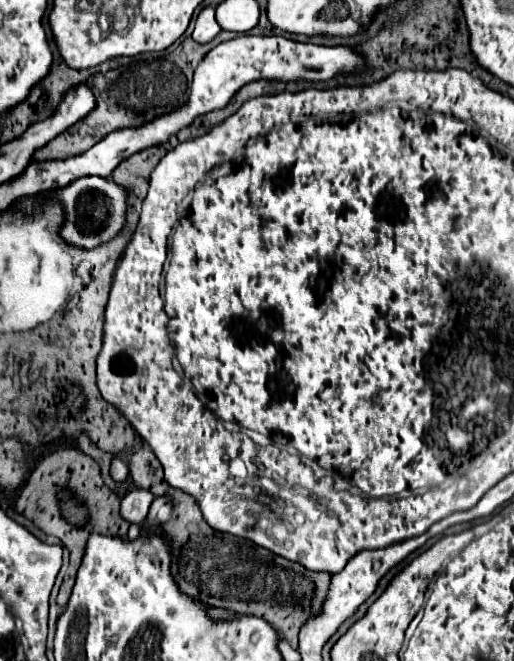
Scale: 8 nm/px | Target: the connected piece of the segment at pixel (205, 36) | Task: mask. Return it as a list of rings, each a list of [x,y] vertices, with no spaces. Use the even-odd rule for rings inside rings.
[[[204,7],[202,13],[196,19],[196,27],[192,33],[192,39],[196,43],[208,43],[212,41],[212,37],[216,37],[220,33],[220,25],[214,19],[214,7]]]

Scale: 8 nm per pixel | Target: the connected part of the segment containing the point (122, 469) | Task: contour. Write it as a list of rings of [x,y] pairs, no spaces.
[[[115,457],[112,460],[110,475],[112,479],[116,479],[118,483],[122,483],[122,481],[126,481],[129,478],[129,468],[128,465],[118,457]]]

